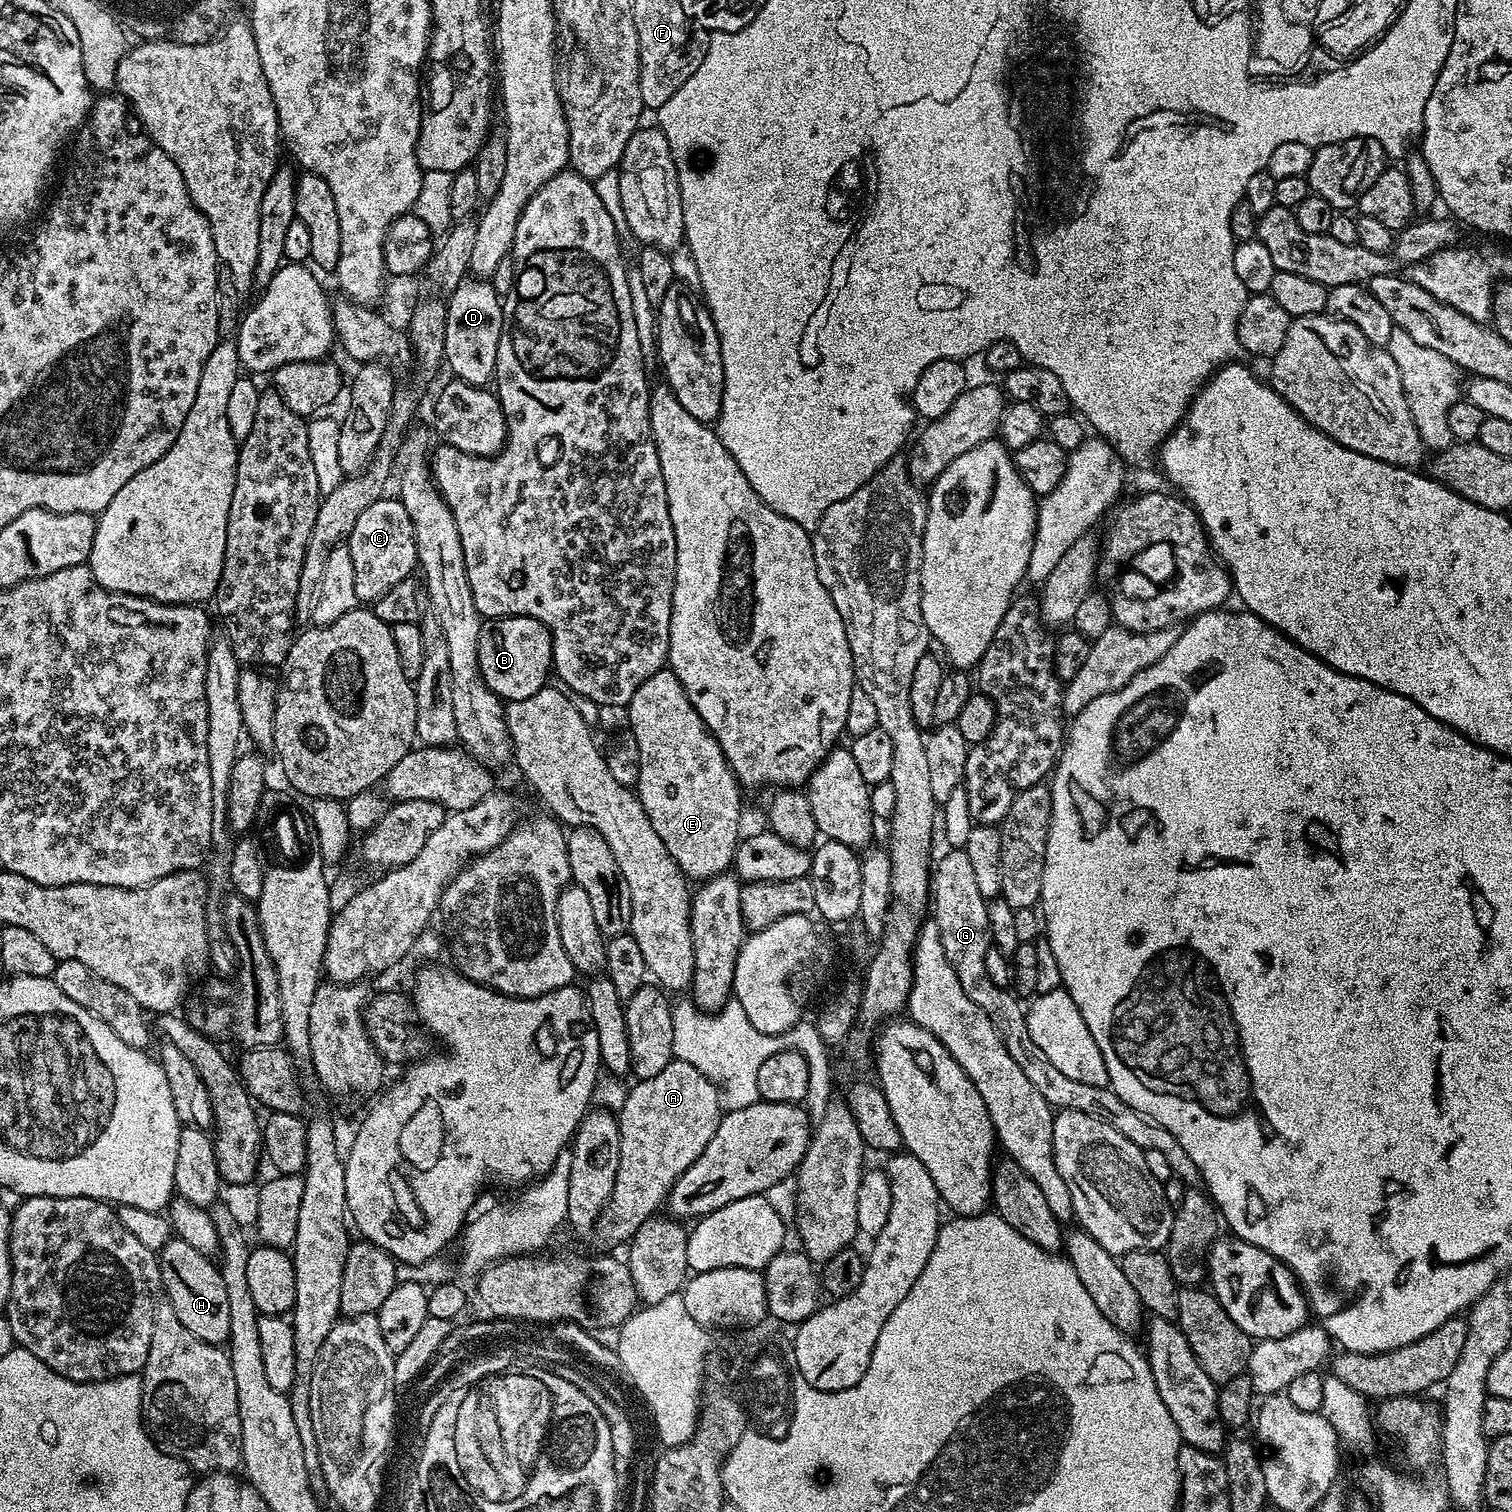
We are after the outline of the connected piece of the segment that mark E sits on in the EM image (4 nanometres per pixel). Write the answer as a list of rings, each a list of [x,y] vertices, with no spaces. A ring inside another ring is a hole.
[[[665,666],[655,672],[634,694],[626,706],[630,733],[637,740],[640,755],[640,776],[635,789],[638,798],[654,826],[658,838],[670,850],[674,862],[692,882],[703,882],[711,876],[723,876],[733,867],[736,846],[742,839],[740,832],[740,792],[742,785],[733,774],[722,746],[704,725],[704,720],[694,710],[690,698],[684,692],[682,682]]]

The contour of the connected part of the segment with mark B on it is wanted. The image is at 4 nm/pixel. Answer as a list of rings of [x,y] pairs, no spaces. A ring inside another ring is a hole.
[[[501,616],[495,622],[481,623],[478,634],[478,666],[488,689],[501,700],[511,702],[530,698],[549,683],[548,672],[550,676],[554,668],[552,636],[546,625],[529,616]]]

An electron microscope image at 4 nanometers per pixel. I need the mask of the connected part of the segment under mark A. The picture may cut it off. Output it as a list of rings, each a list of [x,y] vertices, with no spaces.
[[[674,1058],[662,1074],[636,1080],[627,1089],[625,1104],[618,1111],[618,1178],[608,1205],[594,1225],[594,1232],[608,1244],[630,1241],[638,1228],[667,1201],[678,1177],[695,1162],[702,1150],[706,1150],[706,1142],[714,1138],[721,1115],[720,1089],[706,1078],[706,1074],[690,1066],[690,1062]]]

